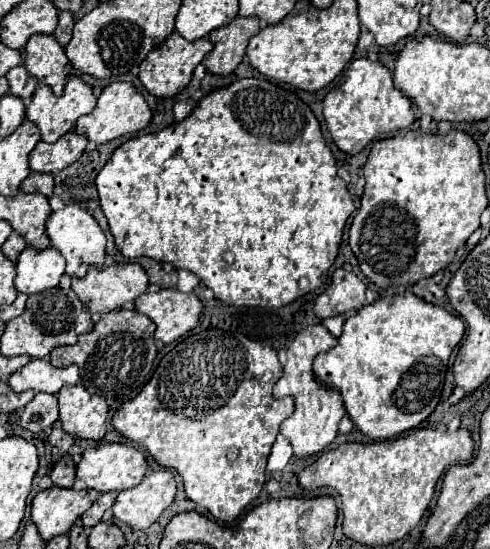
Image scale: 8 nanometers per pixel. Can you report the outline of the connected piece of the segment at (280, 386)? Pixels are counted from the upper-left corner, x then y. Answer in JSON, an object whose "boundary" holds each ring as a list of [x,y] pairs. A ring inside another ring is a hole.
{"boundary":[[[312,325],[312,327],[304,329],[302,333],[298,333],[286,351],[288,361],[284,365],[282,377],[274,385],[276,399],[288,397],[288,395],[294,397],[294,405],[296,405],[294,415],[280,425],[280,433],[290,441],[290,445],[294,449],[294,457],[298,457],[298,459],[326,451],[328,445],[338,435],[338,423],[346,415],[346,409],[342,405],[342,397],[338,397],[338,393],[334,393],[332,389],[326,389],[324,385],[320,385],[318,381],[314,381],[314,375],[312,375],[314,357],[324,353],[326,349],[336,347],[336,341],[338,339],[334,339],[324,325]]]}

